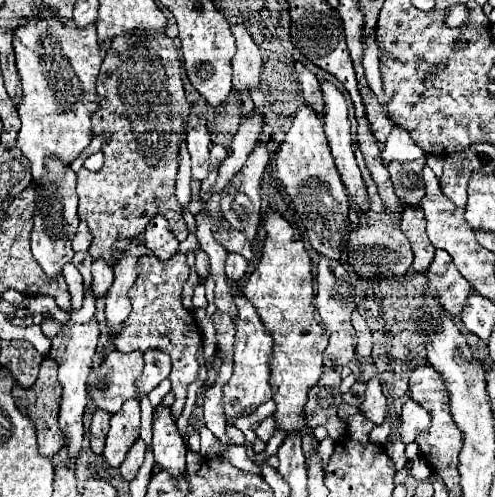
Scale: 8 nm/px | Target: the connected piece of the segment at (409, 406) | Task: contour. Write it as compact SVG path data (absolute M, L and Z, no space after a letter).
M408 399L402 405L402 427L400 427L400 435L404 443L412 443L420 433L424 433L426 429L430 429L430 415L424 407L420 407L414 399Z

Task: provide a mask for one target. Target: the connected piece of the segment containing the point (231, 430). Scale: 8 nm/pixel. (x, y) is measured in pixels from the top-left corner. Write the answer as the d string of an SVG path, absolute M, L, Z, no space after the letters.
M232 283L232 295L234 303L238 307L238 317L236 317L236 339L234 339L234 371L230 381L222 387L222 405L224 405L224 417L226 417L226 433L230 443L234 445L244 445L244 433L234 427L236 419L242 417L246 409L254 409L266 401L272 399L270 391L270 357L272 357L272 339L268 331L264 331L264 325L254 311L254 307L248 303L248 299L236 289L236 283Z

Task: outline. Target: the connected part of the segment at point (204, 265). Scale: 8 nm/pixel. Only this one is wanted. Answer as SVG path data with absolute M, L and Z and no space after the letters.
M198 249L196 253L196 271L198 271L198 275L200 275L200 279L204 281L206 279L206 275L208 275L208 255L202 251L202 249Z

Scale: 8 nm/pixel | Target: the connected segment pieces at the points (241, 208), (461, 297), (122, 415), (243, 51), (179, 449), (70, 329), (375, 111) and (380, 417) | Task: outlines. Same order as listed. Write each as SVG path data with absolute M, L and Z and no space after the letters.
M258 143L250 153L246 165L234 175L228 185L228 191L222 199L224 219L232 229L244 233L248 241L258 237L260 225L260 181L268 165L268 149L264 143Z
M436 249L434 261L430 263L426 277L430 283L432 295L436 295L440 299L444 309L452 315L460 315L472 287L462 277L462 273L456 269L456 265L452 263L452 259L446 251Z
M128 399L122 409L112 415L110 431L106 435L106 447L102 451L104 461L110 467L120 467L128 449L140 437L140 401Z
M236 23L232 25L232 33L236 37L236 55L232 59L234 69L234 89L238 93L256 89L260 85L260 71L262 71L262 51L254 43L250 31Z
M156 407L154 413L154 437L152 453L156 465L166 471L174 481L186 473L186 445L176 429L176 421L170 419L170 409Z
M92 319L86 325L66 323L62 327L62 331L56 335L56 339L52 341L52 349L50 349L50 357L58 363L58 381L60 381L60 387L62 387L62 403L60 403L58 425L64 433L64 437L66 437L70 461L76 461L78 451L82 447L82 435L84 435L82 415L84 415L84 407L86 407L86 401L88 401L86 377L88 377L88 371L92 367L92 357L94 357L94 351L96 351L98 335L100 335L100 329L98 329L96 319Z
M362 87L362 89L360 89L360 95L362 95L362 99L364 99L366 119L368 119L368 123L370 123L370 129L372 129L372 133L374 133L374 137L376 137L378 141L386 141L386 137L388 137L388 133L390 133L390 127L392 127L390 119L388 119L386 113L382 111L380 103L374 99L374 93L370 91L370 87Z
M376 377L366 383L366 393L364 393L364 401L360 405L360 411L376 425L380 425L386 419L388 403L386 403L386 397L382 393L382 385Z

